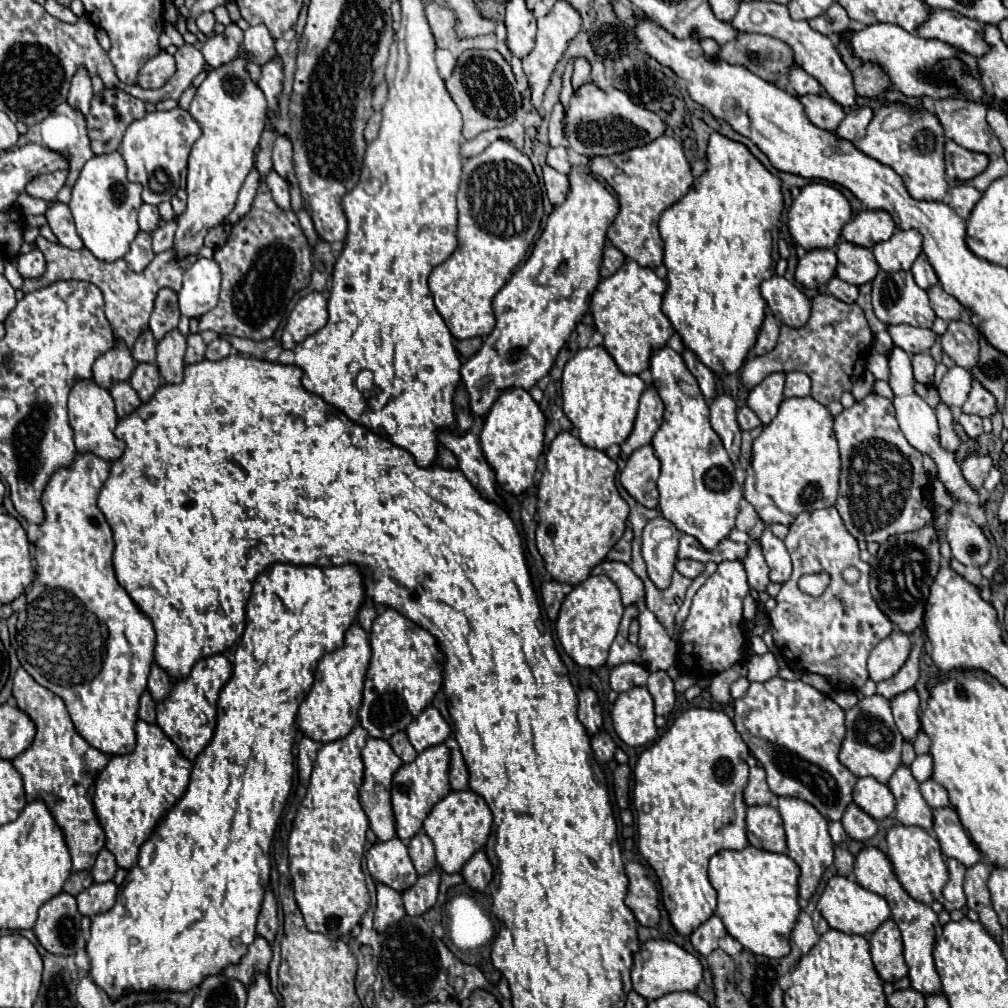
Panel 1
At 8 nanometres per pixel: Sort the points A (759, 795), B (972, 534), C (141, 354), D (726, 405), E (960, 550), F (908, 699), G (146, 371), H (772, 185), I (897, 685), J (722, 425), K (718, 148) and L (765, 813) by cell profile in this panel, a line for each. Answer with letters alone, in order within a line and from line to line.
A
B E
C
D J
F
G
H K
I
L

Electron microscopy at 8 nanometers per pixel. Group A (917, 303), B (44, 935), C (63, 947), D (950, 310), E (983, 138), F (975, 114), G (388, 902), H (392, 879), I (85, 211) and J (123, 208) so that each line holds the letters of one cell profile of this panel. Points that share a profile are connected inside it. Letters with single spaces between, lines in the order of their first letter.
A
B C
D
E F
G
H
I J

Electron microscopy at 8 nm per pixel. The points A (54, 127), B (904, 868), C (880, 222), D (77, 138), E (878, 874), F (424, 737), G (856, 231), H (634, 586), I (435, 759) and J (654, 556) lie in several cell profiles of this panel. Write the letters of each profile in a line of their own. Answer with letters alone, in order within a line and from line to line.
A D
B
C G
E
F
H
I
J

